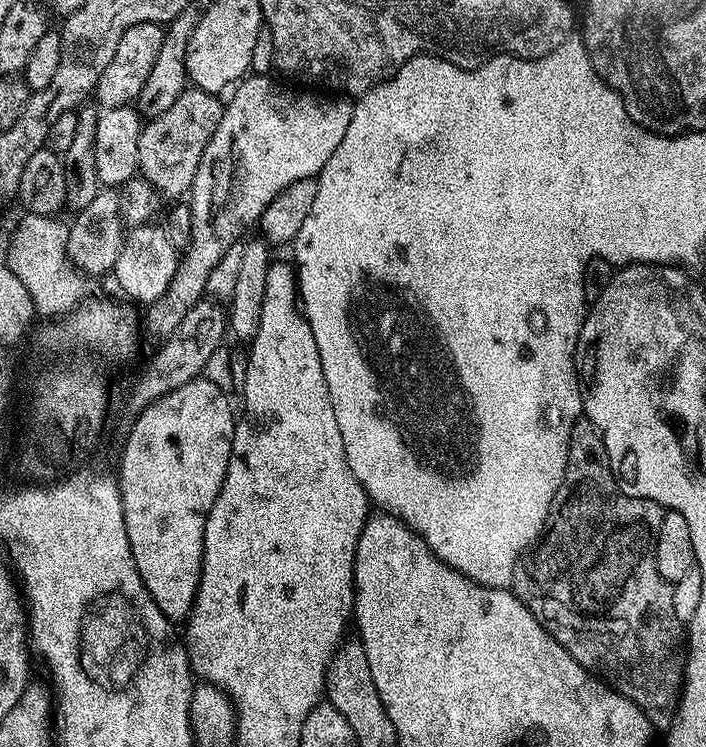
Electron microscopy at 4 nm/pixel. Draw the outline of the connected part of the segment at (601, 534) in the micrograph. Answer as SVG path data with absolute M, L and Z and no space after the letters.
M586 418L577 420L570 434L570 446L568 447L568 465L564 471L564 480L556 491L554 502L550 506L546 517L543 532L540 533L535 544L516 561L512 571L511 591L534 614L534 618L540 620L540 624L550 633L558 643L571 654L587 672L604 681L609 688L621 692L652 724L653 729L667 730L672 727L676 711L680 705L680 694L684 691L684 665L688 662L688 649L686 647L686 626L674 614L674 594L672 584L662 578L656 561L656 535L662 530L662 518L665 509L657 506L652 500L639 500L633 496L626 496L620 491L620 485L616 482L616 475L612 473L610 458L606 454L606 446L602 442L600 432Z

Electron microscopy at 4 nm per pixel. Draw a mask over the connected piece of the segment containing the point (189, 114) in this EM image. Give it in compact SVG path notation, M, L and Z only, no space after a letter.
M189 86L184 89L184 93L174 101L174 106L170 106L170 110L166 110L166 114L161 116L153 116L141 127L140 138L138 140L138 162L140 163L138 172L143 179L147 180L157 192L160 193L161 197L168 198L168 196L176 196L172 198L180 198L183 194L191 193L192 183L194 182L194 174L198 174L198 162L202 162L202 154L206 150L206 146L210 142L210 138L214 138L214 130L218 130L218 122L222 122L222 114L224 113L224 104L219 95L203 92L201 88L195 86Z

